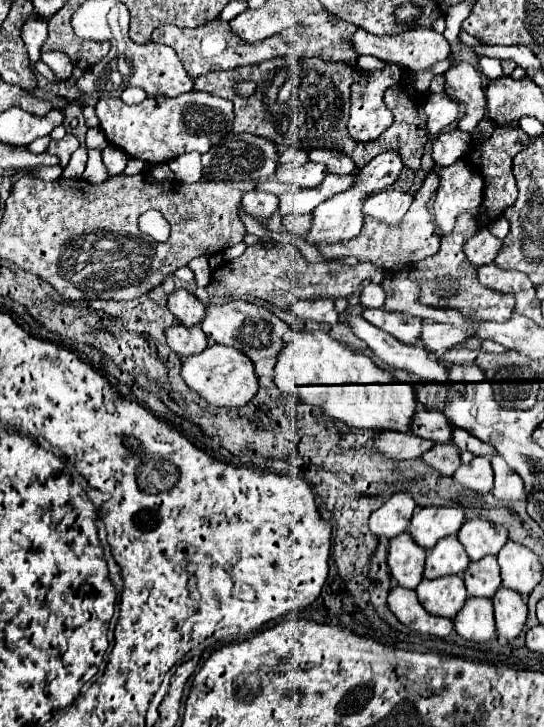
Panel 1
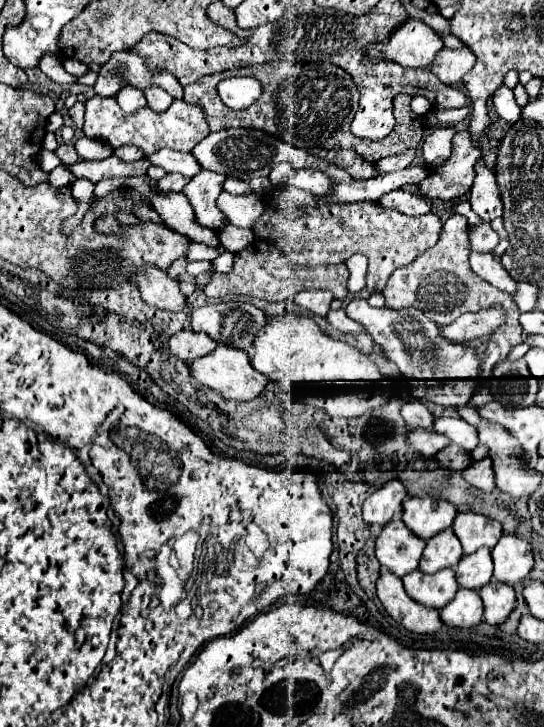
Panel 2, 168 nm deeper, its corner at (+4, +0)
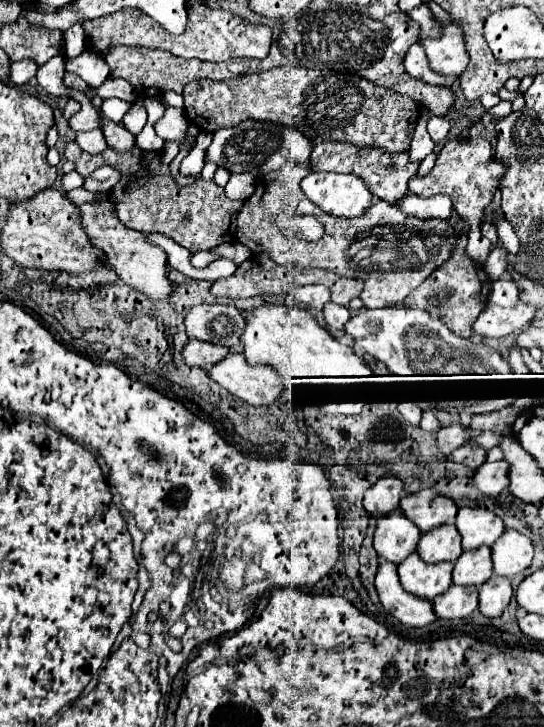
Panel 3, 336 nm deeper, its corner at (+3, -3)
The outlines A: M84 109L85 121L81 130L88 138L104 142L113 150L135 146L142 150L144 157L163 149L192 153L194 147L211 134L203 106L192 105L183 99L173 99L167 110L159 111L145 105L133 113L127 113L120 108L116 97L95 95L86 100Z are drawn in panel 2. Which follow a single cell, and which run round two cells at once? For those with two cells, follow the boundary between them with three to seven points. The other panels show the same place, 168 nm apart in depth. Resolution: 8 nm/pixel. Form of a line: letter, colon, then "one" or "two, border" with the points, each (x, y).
A: one

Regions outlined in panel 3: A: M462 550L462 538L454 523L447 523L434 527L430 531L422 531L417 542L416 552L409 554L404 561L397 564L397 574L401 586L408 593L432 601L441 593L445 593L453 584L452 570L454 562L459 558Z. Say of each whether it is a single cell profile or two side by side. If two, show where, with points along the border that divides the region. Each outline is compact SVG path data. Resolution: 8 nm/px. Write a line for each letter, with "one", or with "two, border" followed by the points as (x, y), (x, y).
A: two, border (416, 551), (429, 563), (453, 562)

